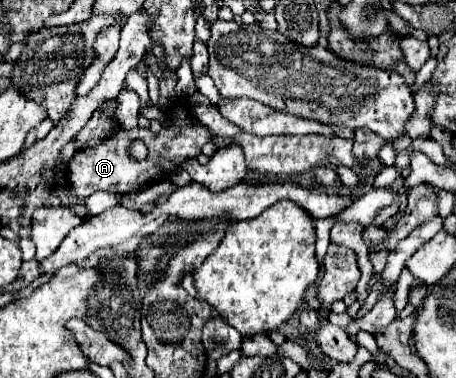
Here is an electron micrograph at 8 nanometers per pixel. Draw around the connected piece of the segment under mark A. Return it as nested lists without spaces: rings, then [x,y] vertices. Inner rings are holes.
[[[188,106],[171,108],[168,111],[167,120],[162,125],[160,133],[154,133],[154,131],[144,129],[144,127],[134,127],[134,129],[118,127],[108,137],[100,139],[94,147],[86,147],[86,149],[76,151],[76,155],[68,163],[70,179],[66,179],[66,181],[70,181],[70,185],[74,187],[74,191],[80,199],[92,195],[98,189],[126,195],[126,193],[142,189],[146,185],[146,181],[160,179],[160,173],[170,175],[184,161],[198,157],[204,143],[216,139],[216,135],[206,125],[202,125],[200,121],[196,121],[191,116]],[[136,137],[140,137],[148,145],[148,157],[144,161],[136,161],[136,159],[130,159],[126,155],[130,141]]]

